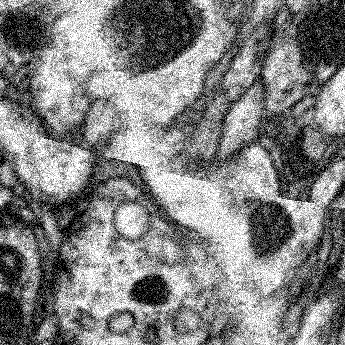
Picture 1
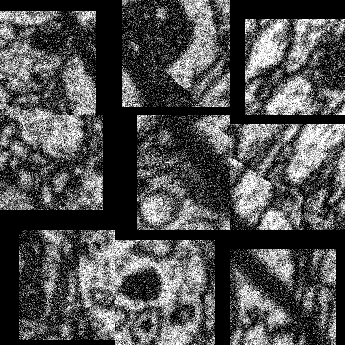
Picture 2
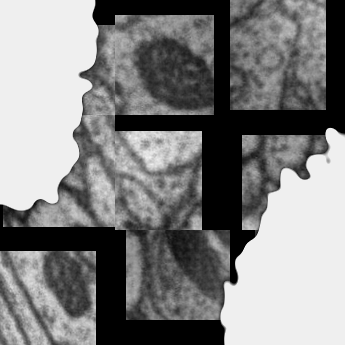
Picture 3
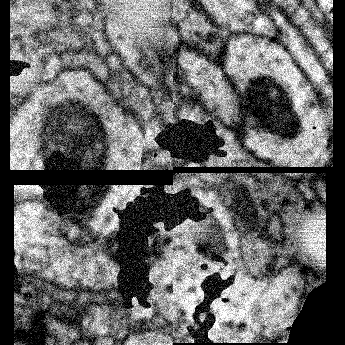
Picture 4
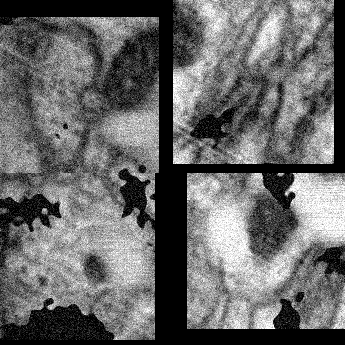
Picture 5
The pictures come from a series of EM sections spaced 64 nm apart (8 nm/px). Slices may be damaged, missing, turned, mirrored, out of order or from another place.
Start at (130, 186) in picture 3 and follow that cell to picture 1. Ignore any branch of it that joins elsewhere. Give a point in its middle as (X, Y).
(179, 139)

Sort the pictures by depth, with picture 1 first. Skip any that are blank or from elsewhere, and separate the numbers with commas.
1, 2, 5, 4, 3

